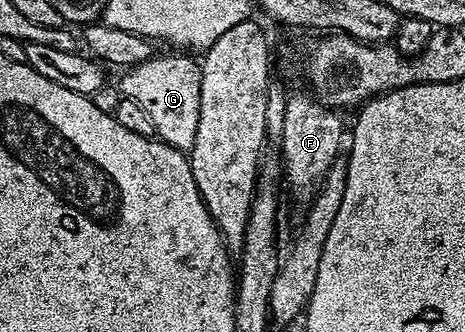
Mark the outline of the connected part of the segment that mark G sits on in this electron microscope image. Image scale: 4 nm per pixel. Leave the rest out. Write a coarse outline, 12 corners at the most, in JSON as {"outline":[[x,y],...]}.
{"outline":[[156,55],[121,74],[161,142],[188,151],[201,64]]}

